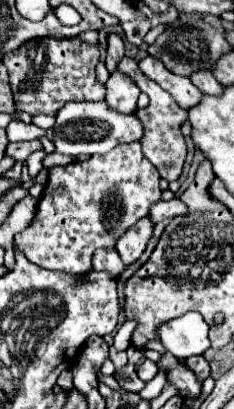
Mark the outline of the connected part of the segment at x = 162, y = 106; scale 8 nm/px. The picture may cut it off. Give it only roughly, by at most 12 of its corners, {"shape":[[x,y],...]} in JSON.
{"shape":[[133,57],[125,73],[149,95],[137,109],[143,125],[143,153],[159,175],[181,175],[187,147],[181,123],[187,111],[145,77]]}

